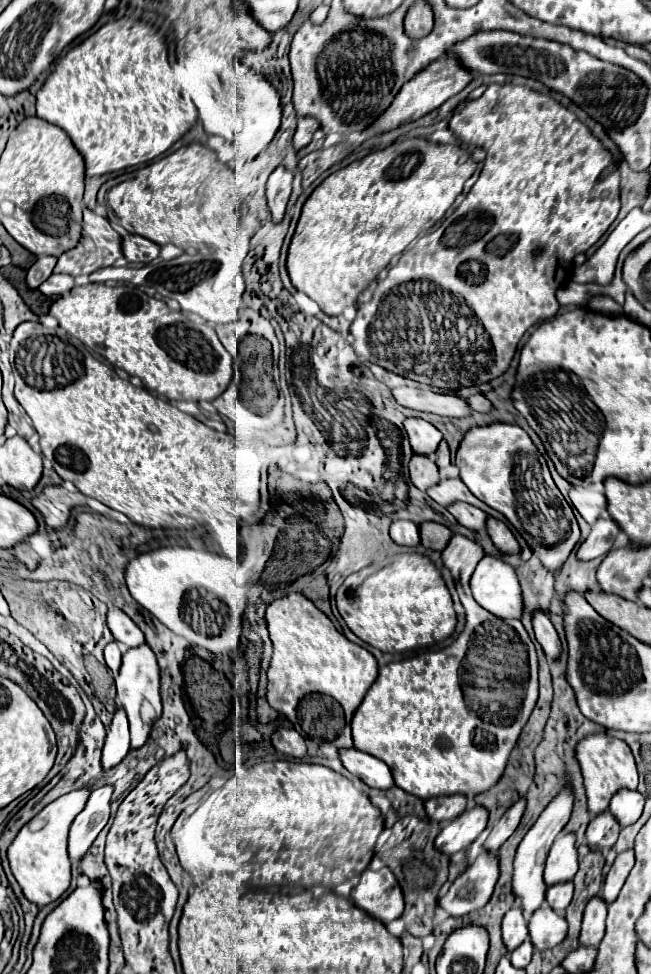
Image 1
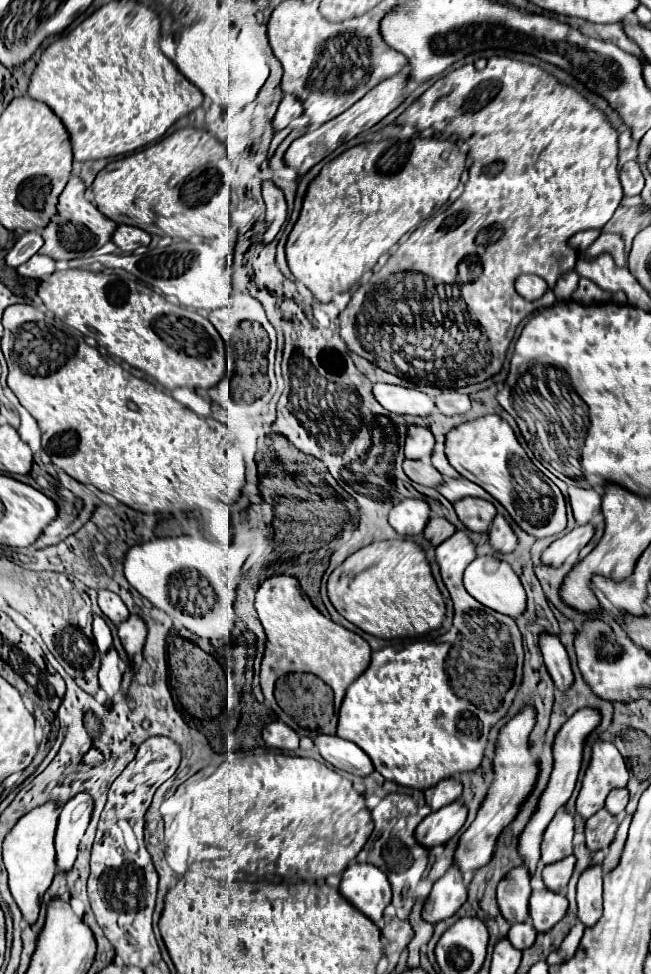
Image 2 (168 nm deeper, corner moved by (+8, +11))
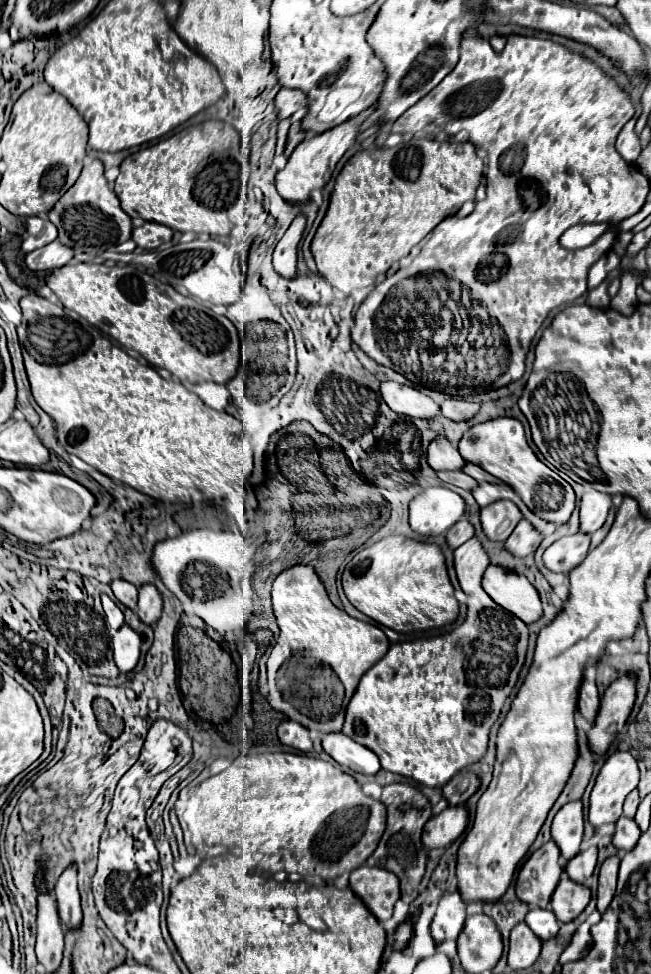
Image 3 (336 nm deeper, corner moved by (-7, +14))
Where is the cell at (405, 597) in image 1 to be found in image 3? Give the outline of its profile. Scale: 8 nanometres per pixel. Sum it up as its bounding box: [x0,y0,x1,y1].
[341,536,459,632]

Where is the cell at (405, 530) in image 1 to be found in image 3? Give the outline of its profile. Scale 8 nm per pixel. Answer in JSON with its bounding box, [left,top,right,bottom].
[409,488,465,536]

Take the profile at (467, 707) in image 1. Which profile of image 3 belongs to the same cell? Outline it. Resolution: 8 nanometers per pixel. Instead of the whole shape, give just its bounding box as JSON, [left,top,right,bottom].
[343,536,529,788]

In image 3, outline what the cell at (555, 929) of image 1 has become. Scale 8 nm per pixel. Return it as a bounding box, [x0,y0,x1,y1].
[551,872,591,924]

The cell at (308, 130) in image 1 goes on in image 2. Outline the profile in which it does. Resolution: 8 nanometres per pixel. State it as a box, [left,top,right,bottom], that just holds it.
[272,95,302,129]

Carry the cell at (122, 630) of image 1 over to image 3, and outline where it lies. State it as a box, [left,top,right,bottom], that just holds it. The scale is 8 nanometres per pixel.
[111,580,137,610]

